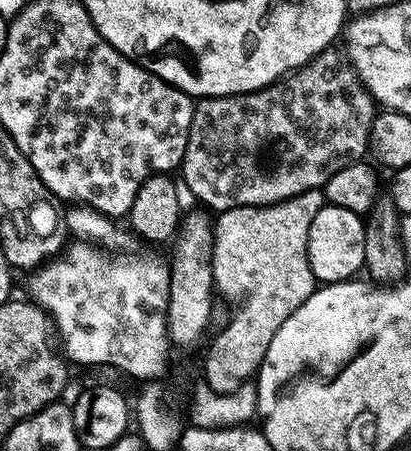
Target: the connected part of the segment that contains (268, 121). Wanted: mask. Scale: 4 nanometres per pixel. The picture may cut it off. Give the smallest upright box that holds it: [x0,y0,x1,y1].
[181,47,377,211]

